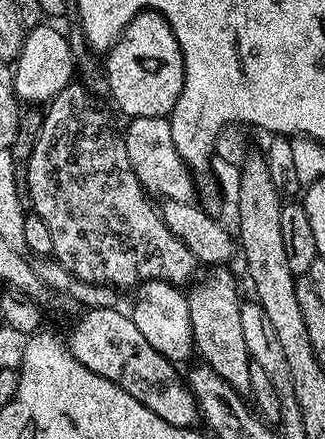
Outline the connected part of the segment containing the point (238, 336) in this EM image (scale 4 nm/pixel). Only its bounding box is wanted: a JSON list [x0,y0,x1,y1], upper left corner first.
[190,268,253,396]

